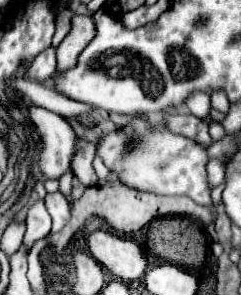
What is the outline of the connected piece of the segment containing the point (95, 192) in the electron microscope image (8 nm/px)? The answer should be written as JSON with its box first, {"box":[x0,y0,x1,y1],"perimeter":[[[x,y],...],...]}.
{"box":[49,183,215,251],"perimeter":[[[105,183],[103,187],[87,187],[87,191],[83,193],[81,199],[77,199],[71,207],[71,221],[67,223],[67,227],[59,233],[51,233],[49,235],[49,245],[55,249],[55,251],[61,251],[65,249],[65,245],[69,243],[69,239],[81,231],[81,227],[85,225],[87,217],[89,215],[97,215],[97,217],[103,217],[107,223],[111,223],[111,227],[115,227],[117,231],[123,231],[123,233],[135,233],[135,231],[141,231],[143,227],[147,227],[153,219],[157,217],[165,217],[165,215],[191,215],[195,219],[201,219],[205,225],[213,223],[215,217],[211,213],[209,207],[203,207],[203,205],[197,205],[195,201],[191,201],[189,197],[163,197],[163,195],[153,195],[153,193],[139,193],[139,191],[133,191],[133,189],[125,189],[123,185],[119,183]]]}

